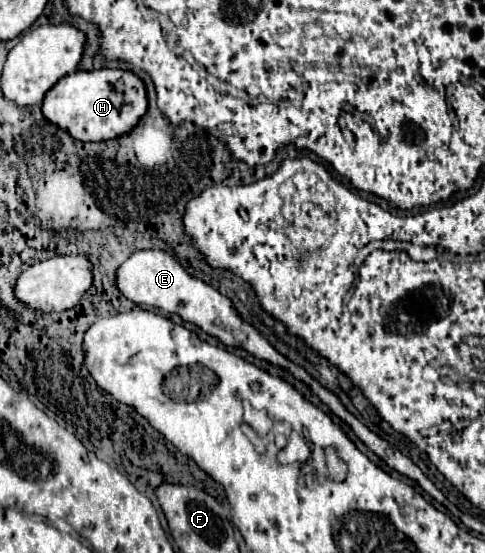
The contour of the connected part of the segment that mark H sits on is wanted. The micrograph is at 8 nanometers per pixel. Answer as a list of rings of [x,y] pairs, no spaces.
[[[124,69],[74,71],[62,77],[44,97],[42,113],[60,129],[68,129],[80,141],[106,141],[128,135],[148,111],[148,95],[142,79]]]

